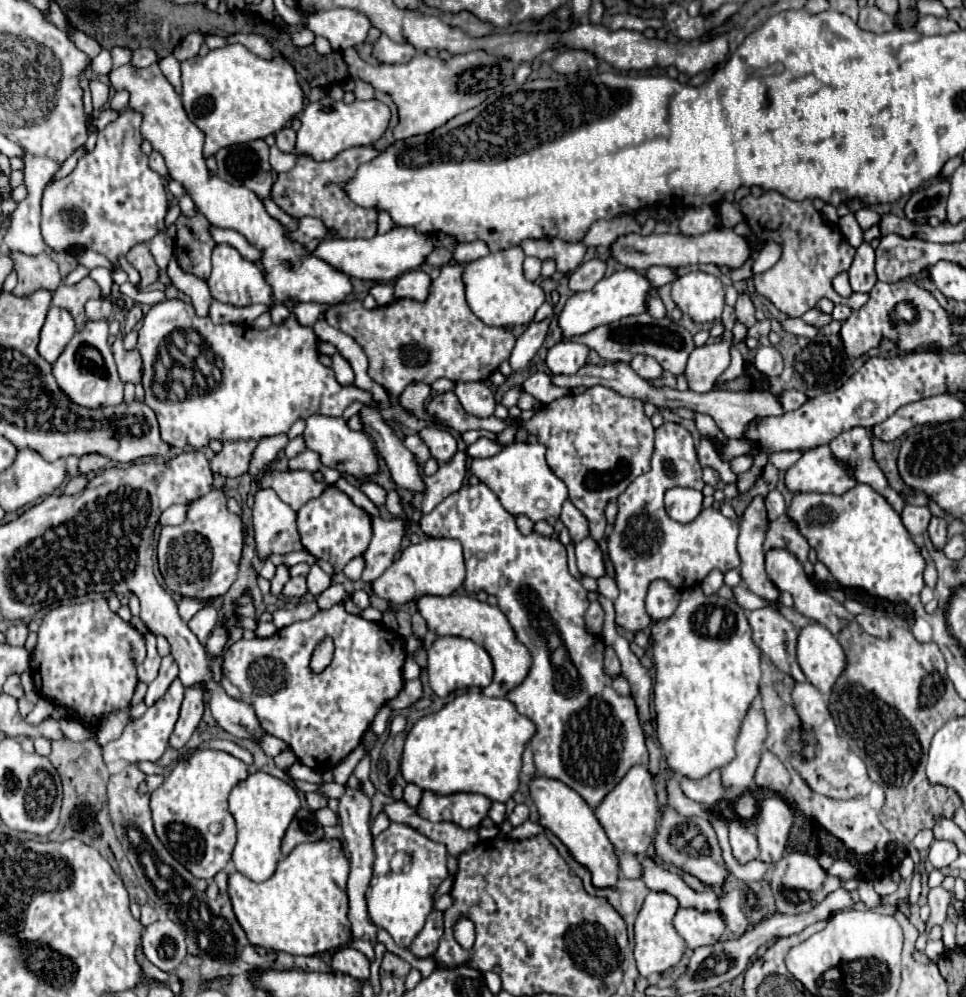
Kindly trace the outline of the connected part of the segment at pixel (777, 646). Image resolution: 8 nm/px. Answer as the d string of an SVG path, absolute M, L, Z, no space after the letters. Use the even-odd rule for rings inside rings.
M774 606L758 608L748 612L748 622L754 632L756 646L796 682L806 680L796 660L796 638L798 630L778 612Z

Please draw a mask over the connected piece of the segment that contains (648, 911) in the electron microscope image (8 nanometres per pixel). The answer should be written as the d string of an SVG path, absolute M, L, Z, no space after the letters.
M650 892L642 904L642 910L638 912L638 918L634 922L634 958L638 964L638 972L642 976L650 976L656 972L666 972L668 968L676 966L684 954L684 942L682 936L674 930L674 914L678 912L680 904L672 894L666 892Z

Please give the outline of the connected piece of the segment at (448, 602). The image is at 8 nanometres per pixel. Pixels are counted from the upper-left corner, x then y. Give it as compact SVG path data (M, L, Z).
M430 594L420 596L416 604L418 604L418 612L428 624L428 630L434 632L436 636L468 638L484 646L486 652L490 652L490 658L494 662L494 680L490 686L482 690L482 694L504 696L526 678L532 662L530 652L526 650L526 646L518 644L508 618L500 612L498 606L490 606L488 602L480 602L472 596L430 596Z

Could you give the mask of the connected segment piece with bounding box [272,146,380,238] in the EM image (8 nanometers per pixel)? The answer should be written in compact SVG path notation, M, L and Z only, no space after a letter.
M358 146L344 150L338 154L338 158L330 162L316 162L314 158L306 154L296 154L296 166L288 172L282 172L276 176L276 182L272 186L272 200L286 210L288 214L302 218L312 216L320 218L328 230L332 230L332 238L372 238L376 236L376 208L360 208L348 200L348 194L344 186L356 176L356 170L360 164L366 164L380 156L380 150L374 146Z

